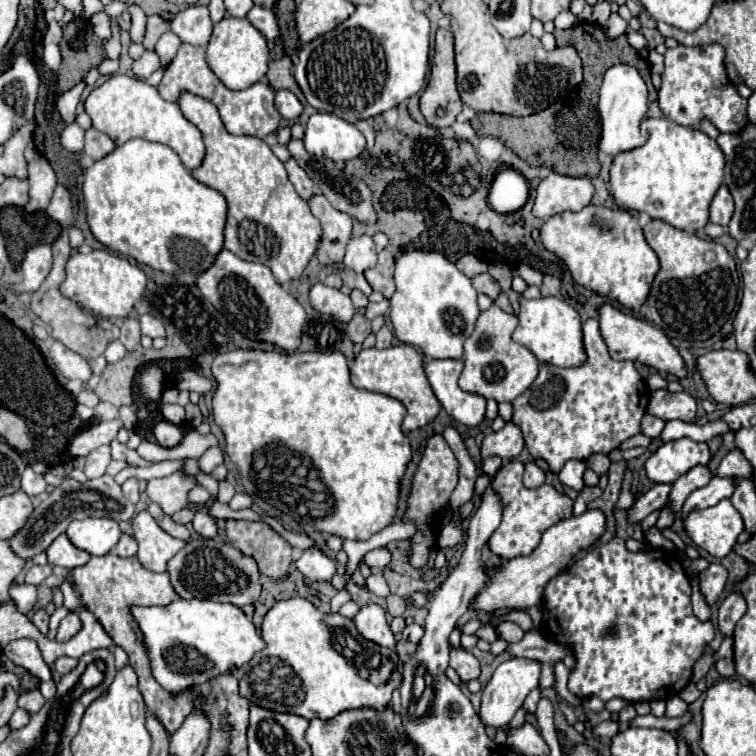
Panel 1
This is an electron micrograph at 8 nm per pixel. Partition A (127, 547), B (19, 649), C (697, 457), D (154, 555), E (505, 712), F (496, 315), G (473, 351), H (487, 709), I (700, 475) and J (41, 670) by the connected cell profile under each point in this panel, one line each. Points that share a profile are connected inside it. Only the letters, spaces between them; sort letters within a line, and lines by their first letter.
A
B J
C
D
E H
F G
I

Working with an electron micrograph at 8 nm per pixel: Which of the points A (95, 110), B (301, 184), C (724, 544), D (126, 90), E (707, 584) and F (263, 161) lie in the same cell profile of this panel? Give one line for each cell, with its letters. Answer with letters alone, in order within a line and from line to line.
A D
B
C
E
F

